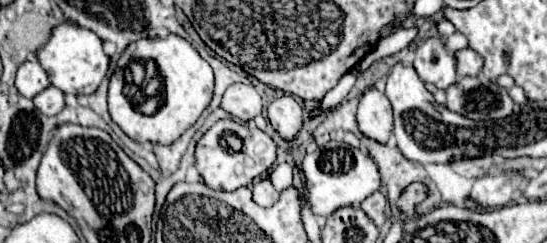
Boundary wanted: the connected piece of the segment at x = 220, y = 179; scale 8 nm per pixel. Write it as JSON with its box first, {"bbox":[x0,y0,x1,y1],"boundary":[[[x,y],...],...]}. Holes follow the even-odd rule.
{"bbox":[195,118,275,190],"boundary":[[[223,118],[215,122],[197,142],[195,146],[195,168],[201,174],[203,182],[213,190],[237,190],[241,186],[251,186],[251,180],[271,168],[275,162],[275,142],[259,128],[249,128],[245,124],[233,122],[229,118]],[[231,134],[235,134],[241,140],[241,146],[237,150],[231,148],[229,140]]]}

